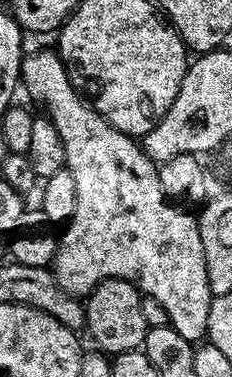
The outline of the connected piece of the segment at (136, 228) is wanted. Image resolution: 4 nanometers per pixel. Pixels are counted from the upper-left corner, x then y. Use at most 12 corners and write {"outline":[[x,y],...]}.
{"outline":[[53,50],[20,83],[56,125],[76,213],[52,264],[69,295],[105,279],[205,340],[197,218],[141,142],[80,94]]}

